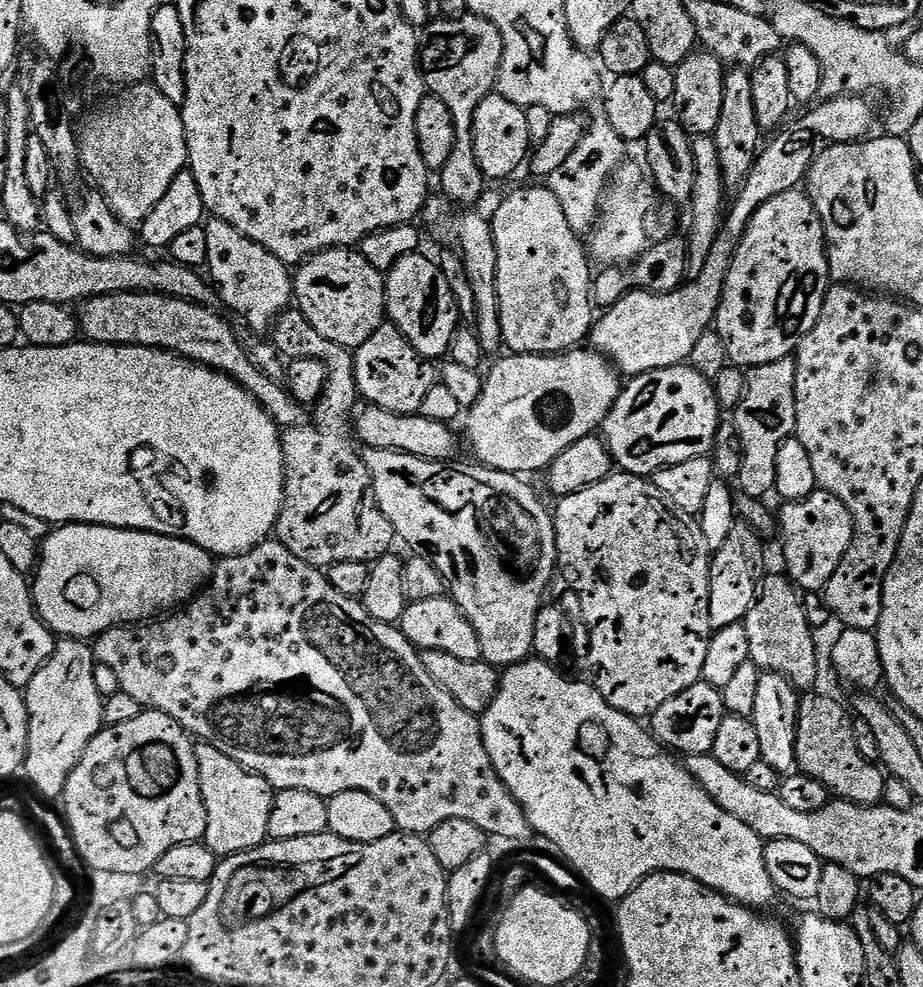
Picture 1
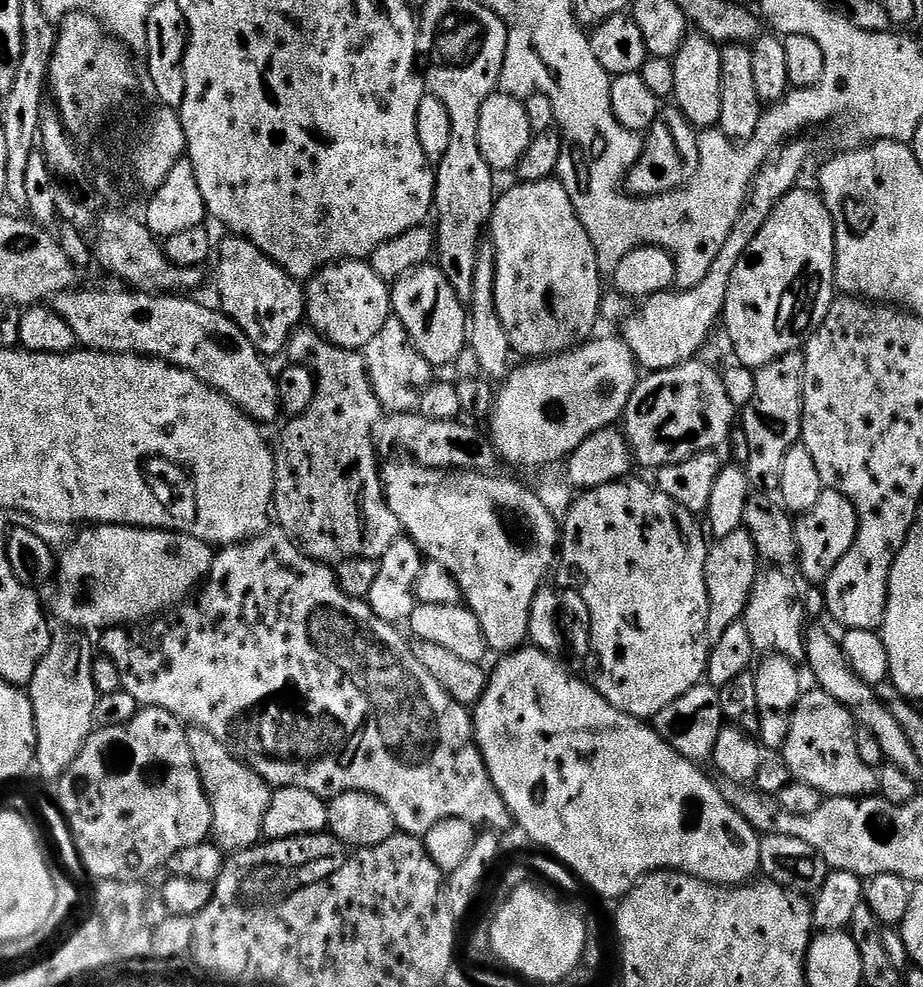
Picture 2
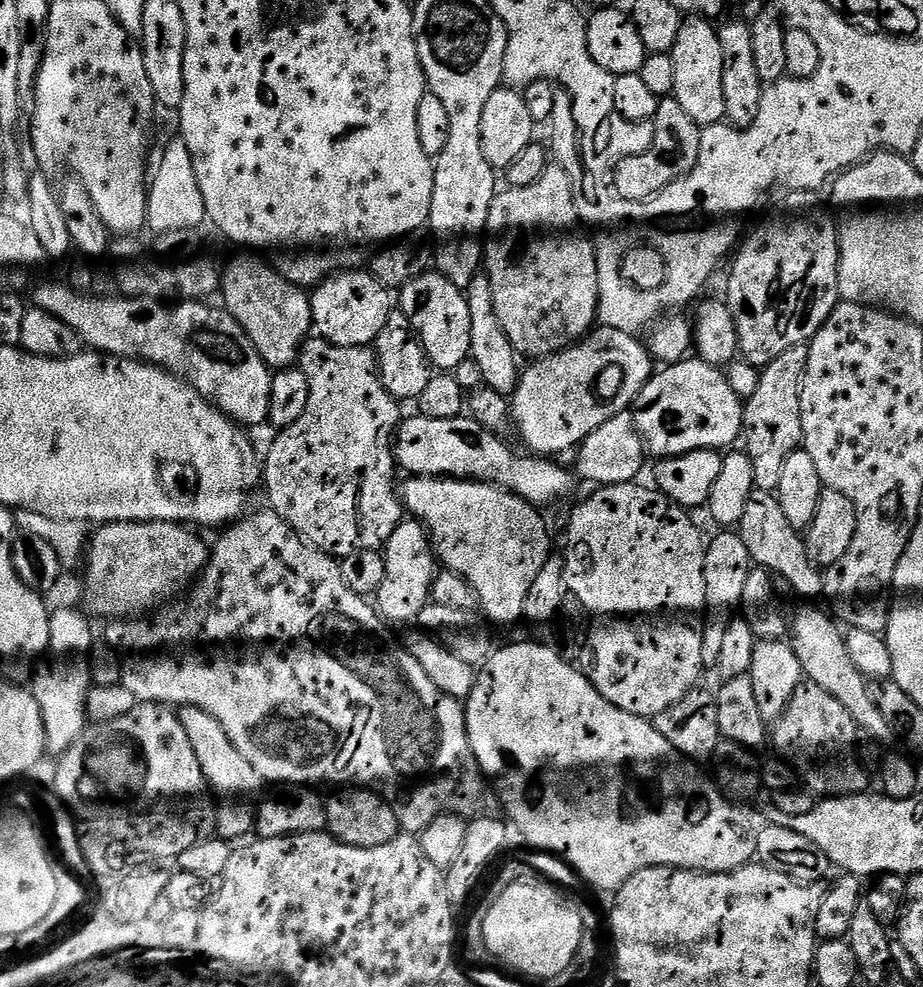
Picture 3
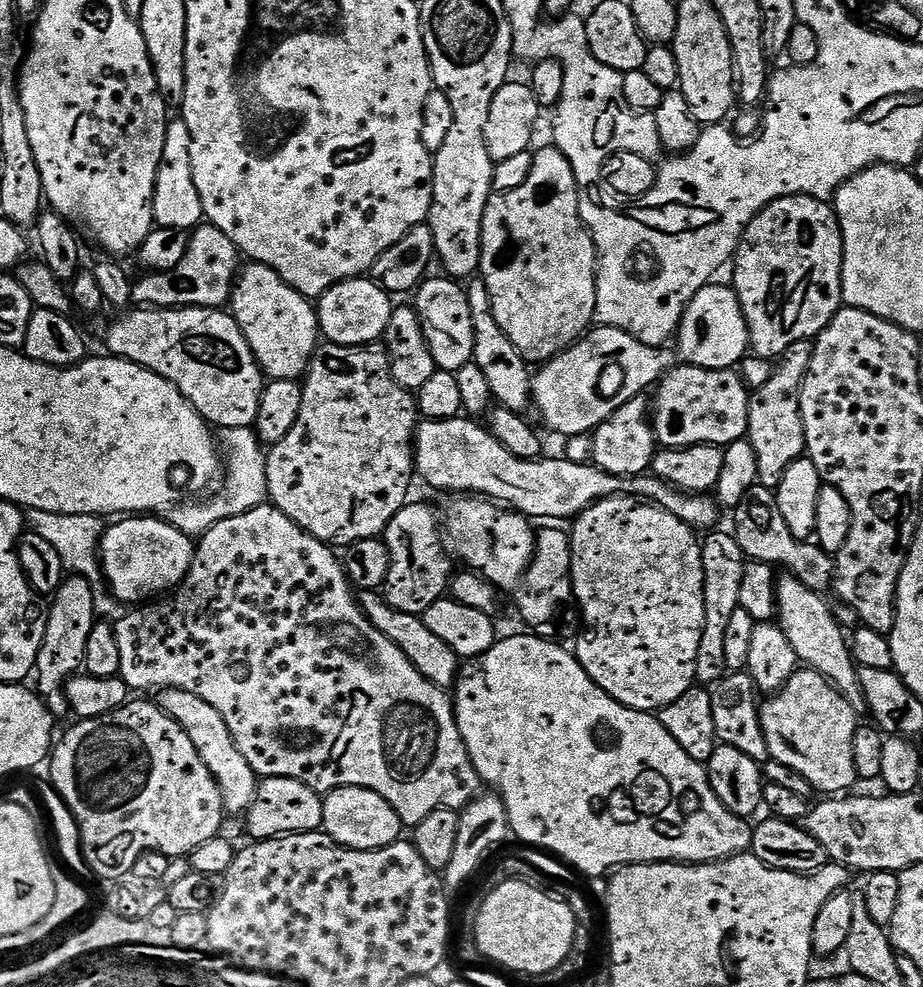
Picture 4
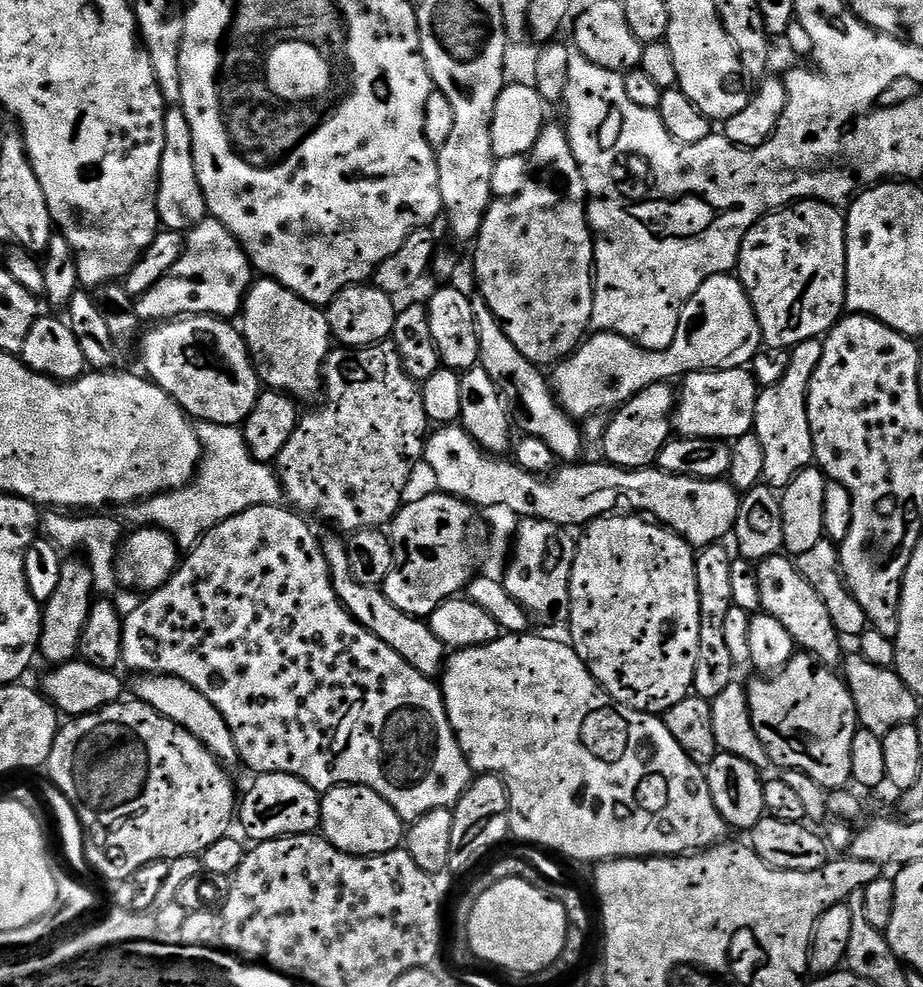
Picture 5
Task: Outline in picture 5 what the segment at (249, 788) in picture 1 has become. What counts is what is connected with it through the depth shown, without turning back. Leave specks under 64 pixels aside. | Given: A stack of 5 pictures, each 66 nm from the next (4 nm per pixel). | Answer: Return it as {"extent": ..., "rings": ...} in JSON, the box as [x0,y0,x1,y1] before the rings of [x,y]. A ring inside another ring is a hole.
{"extent":[130,674,237,765],"rings":[[[140,674],[137,680],[130,684],[130,692],[143,704],[149,704],[158,714],[182,726],[194,738],[202,741],[216,755],[216,759],[225,765],[237,763],[236,743],[230,734],[230,726],[226,726],[226,718],[222,718],[219,710],[211,704],[194,686],[182,682],[182,678],[174,678],[163,674]]]}

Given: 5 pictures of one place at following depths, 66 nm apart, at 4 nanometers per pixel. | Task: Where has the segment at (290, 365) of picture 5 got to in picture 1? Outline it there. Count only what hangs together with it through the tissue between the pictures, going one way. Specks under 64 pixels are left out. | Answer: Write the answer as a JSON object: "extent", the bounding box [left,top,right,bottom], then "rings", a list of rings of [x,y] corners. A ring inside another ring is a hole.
{"extent":[203,218,294,333],"rings":[[[212,218],[203,227],[208,251],[206,272],[218,300],[230,311],[237,312],[256,331],[253,333],[267,333],[276,319],[289,311],[294,300],[294,276],[289,265],[274,258],[274,254],[258,246],[258,242],[246,238],[246,234],[234,230],[230,222]]]}

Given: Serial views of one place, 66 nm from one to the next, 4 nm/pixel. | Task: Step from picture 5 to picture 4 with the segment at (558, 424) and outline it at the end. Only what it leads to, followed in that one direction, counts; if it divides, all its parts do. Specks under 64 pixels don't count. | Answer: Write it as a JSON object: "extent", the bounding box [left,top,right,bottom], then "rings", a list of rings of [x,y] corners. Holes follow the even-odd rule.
{"extent":[466,278,533,414],"rings":[[[479,278],[473,279],[467,285],[466,291],[470,302],[470,314],[474,322],[474,354],[472,359],[478,366],[478,370],[482,370],[486,382],[490,382],[492,399],[499,407],[509,408],[521,414],[527,413],[527,408],[530,408],[533,403],[533,373],[528,372],[529,361],[525,360],[524,355],[510,342],[510,338],[506,338],[506,334],[498,326],[492,313],[484,281]]]}

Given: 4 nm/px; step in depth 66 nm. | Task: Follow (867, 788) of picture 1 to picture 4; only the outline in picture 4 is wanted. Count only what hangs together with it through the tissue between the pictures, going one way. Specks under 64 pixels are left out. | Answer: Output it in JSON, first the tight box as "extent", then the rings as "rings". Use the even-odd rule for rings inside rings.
{"extent":[760,667,858,794],"rings":[[[801,667],[781,692],[760,705],[760,721],[772,759],[802,774],[820,794],[844,794],[858,777],[854,770],[854,734],[858,713],[822,674]]]}

